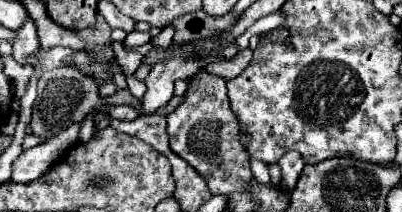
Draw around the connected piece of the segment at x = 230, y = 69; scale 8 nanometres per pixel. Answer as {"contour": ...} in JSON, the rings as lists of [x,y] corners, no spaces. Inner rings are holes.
{"contour":[[[247,47],[241,53],[237,53],[237,57],[233,57],[231,61],[215,61],[215,63],[207,65],[205,71],[229,81],[229,79],[237,77],[251,63],[251,57],[253,57],[253,51]]]}

